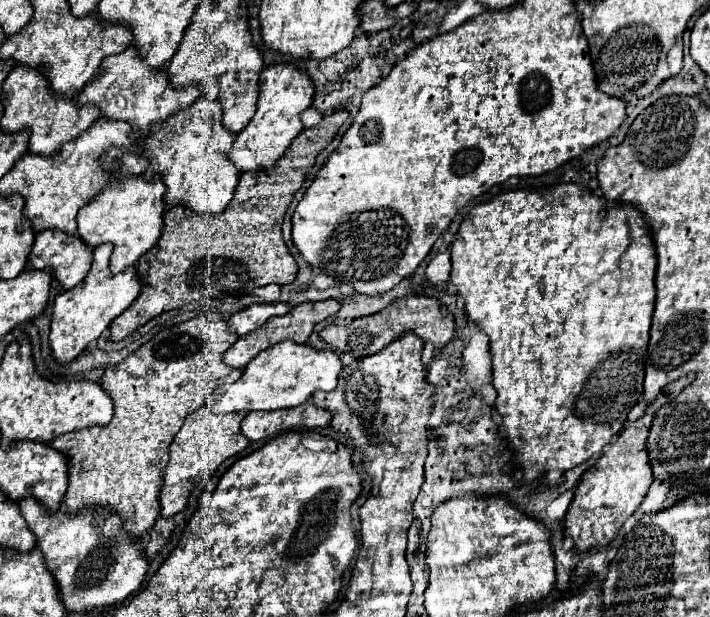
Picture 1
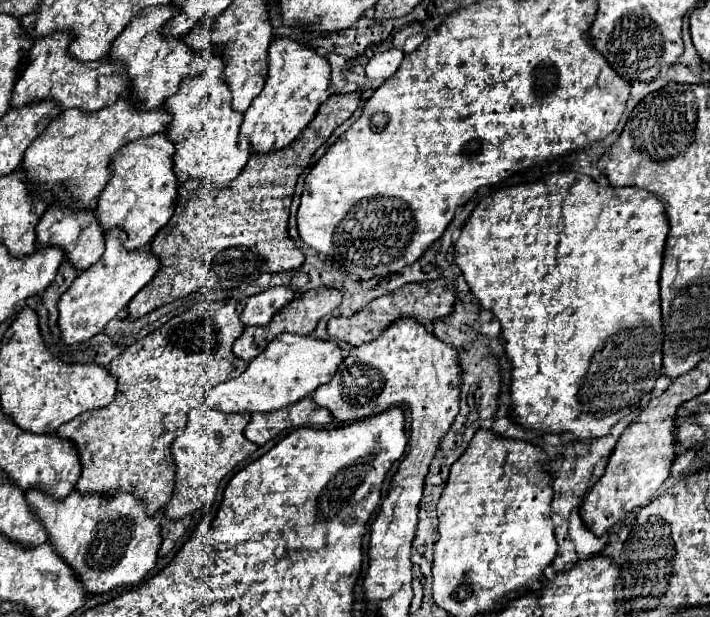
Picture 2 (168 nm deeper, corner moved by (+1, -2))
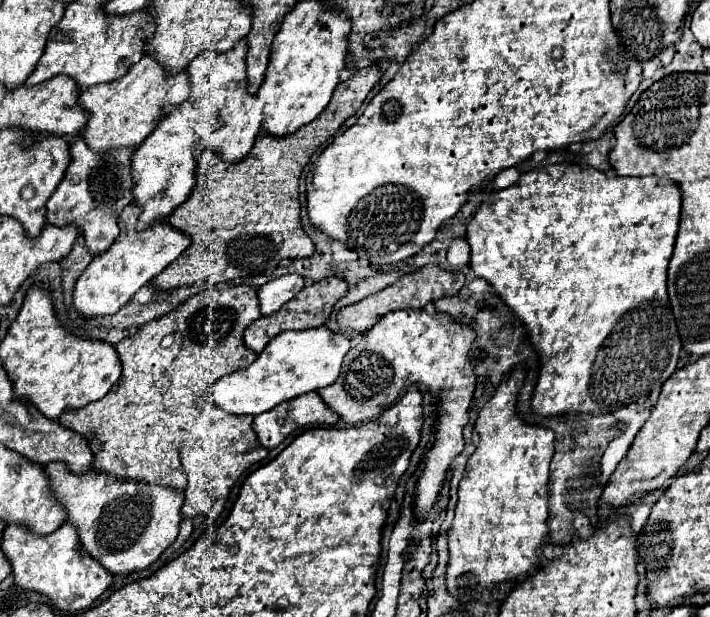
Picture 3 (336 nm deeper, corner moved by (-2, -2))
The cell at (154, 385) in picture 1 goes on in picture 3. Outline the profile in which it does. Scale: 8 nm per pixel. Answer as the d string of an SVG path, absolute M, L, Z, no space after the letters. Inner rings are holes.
M231 286L227 290L203 290L169 314L143 324L135 334L123 338L115 350L123 364L121 380L103 396L99 402L91 402L77 410L67 410L59 416L59 424L83 434L93 450L93 468L109 472L117 478L131 478L149 484L161 484L177 490L185 490L187 478L181 464L179 448L187 440L187 422L199 414L199 410L213 402L213 384L235 370L249 366L257 354L245 348L245 328L261 316L257 288L253 286Z

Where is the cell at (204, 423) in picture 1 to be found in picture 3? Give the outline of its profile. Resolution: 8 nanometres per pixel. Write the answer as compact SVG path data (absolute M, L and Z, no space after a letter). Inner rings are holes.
M215 384L211 388L211 396L213 396L213 402L209 402L203 410L199 410L199 414L195 418L191 418L187 423L189 436L187 442L179 448L179 452L181 452L181 464L185 466L187 480L189 480L187 482L187 488L185 488L185 502L183 502L181 512L185 516L189 516L189 518L195 518L195 516L211 516L211 518L217 518L223 512L223 508L225 508L225 502L227 502L229 492L235 486L235 482L253 464L265 460L267 454L269 454L269 450L259 444L259 440L257 440L257 436L253 432L253 420L255 416L241 416L251 414L231 414L231 412L223 412L219 408L219 404L215 402Z

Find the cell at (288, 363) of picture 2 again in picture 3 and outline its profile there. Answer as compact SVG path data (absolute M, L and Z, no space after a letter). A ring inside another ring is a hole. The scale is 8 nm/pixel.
M327 326L311 330L285 330L265 346L251 366L227 374L215 382L215 402L231 414L259 416L281 402L333 384L341 372L341 362L349 348L349 338L343 332L329 330Z

